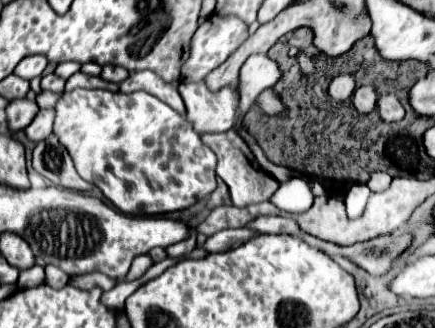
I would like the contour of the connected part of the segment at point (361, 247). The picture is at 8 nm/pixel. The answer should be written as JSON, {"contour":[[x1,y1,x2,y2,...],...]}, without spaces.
{"contour":[[303,233,305,243,321,249,329,257,335,257,335,255,345,257,375,277,389,273,393,261,411,245,411,239,413,239,411,233,379,235,379,237,373,237,369,241,355,243,351,247,341,247,341,245,335,245,335,243,329,243,329,241,323,241,323,239,317,239,313,235]]}

